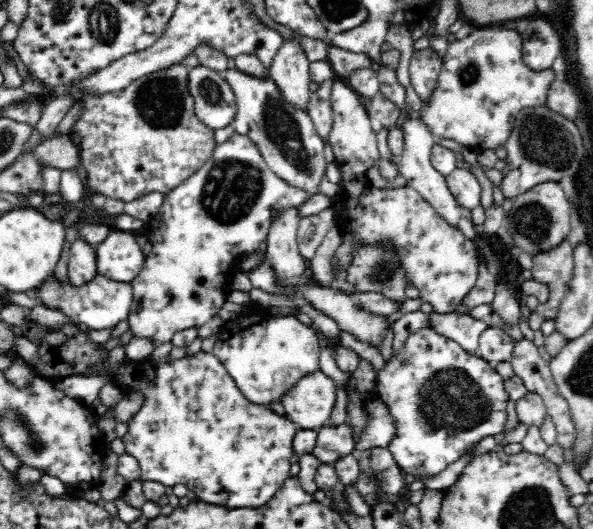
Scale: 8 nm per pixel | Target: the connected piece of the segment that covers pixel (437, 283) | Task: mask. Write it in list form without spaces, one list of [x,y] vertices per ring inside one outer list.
[[[336,78],[331,92],[332,127],[327,135],[329,144],[334,151],[334,163],[340,172],[338,182],[338,194],[335,194],[337,204],[330,205],[332,211],[332,227],[336,227],[336,233],[340,235],[340,242],[350,240],[353,252],[360,252],[364,248],[383,248],[385,252],[391,252],[397,258],[400,271],[404,271],[404,283],[408,288],[414,288],[420,292],[422,301],[430,302],[433,310],[438,314],[454,312],[456,306],[469,298],[472,287],[478,276],[477,250],[472,240],[466,239],[462,233],[446,224],[440,219],[432,205],[409,185],[402,188],[380,189],[374,188],[368,180],[368,172],[376,166],[381,158],[377,148],[376,130],[372,127],[371,119],[363,106],[362,96],[350,87],[343,79]]]

